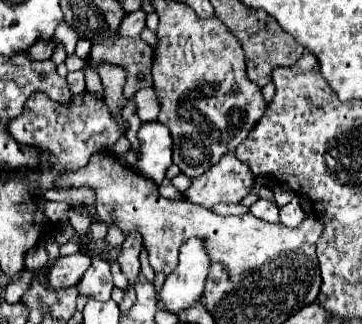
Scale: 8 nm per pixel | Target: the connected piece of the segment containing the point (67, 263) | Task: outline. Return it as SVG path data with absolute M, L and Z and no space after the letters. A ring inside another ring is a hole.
M82 251L56 259L56 263L48 271L48 287L52 289L74 287L82 279L88 265L90 265L90 257L84 255Z

